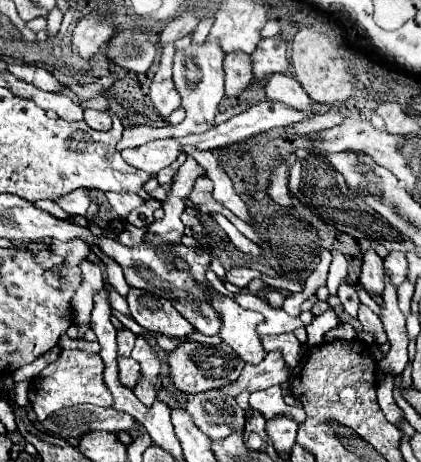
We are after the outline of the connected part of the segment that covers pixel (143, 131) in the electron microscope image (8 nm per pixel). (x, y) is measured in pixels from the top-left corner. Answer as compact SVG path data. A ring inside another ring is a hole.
M203 43L197 47L187 47L185 51L175 53L175 65L173 65L173 83L177 93L181 95L181 107L185 109L185 119L179 125L163 125L163 127L151 127L151 125L133 125L125 127L121 141L117 143L117 149L143 145L147 141L170 137L182 137L189 133L203 133L203 129L215 127L215 115L217 107L225 95L223 83L225 83L225 71L223 71L223 53L217 49L217 43Z

